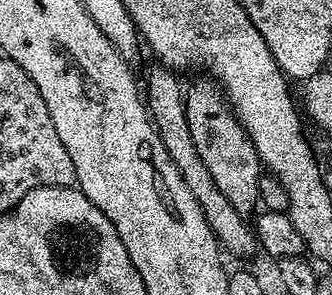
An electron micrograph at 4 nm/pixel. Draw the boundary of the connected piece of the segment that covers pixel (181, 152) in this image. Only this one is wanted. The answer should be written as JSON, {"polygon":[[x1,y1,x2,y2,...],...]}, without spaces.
{"polygon":[[153,65,153,68,143,79,143,98,149,109,149,118,153,120,153,127,159,133,159,141,163,141,163,149,175,161,175,169,187,181,187,189,191,189,191,194,195,201,199,201,199,209,203,209,203,217,207,217,207,225,211,225,211,233,218,241,222,252,234,255,237,259,249,259,253,254,258,254,259,244,254,226,247,222,246,216,240,215,219,193,219,185,215,185,215,177,211,177,207,165,199,157,199,152,195,150,195,141,191,141,191,128,187,126,187,109,185,108,185,91,183,83,177,80,178,75,174,70,164,65]]}

